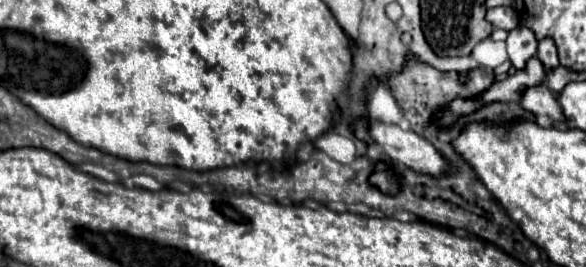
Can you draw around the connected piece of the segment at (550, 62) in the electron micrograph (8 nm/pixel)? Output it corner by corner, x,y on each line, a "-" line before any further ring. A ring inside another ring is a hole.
543,39
539,41
539,49
537,49
537,59
545,65
545,69
557,69
559,67
559,57
557,57
557,49
555,43
551,39

